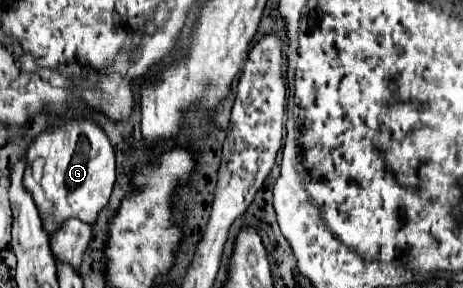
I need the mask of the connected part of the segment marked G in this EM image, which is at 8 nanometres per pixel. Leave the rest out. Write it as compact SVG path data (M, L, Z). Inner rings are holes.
M58 121L48 131L40 133L26 153L24 189L32 195L42 227L52 235L60 225L72 217L94 225L100 211L108 205L116 181L114 169L114 149L104 135L104 131L94 121ZM42 159L42 177L34 179L32 165Z

